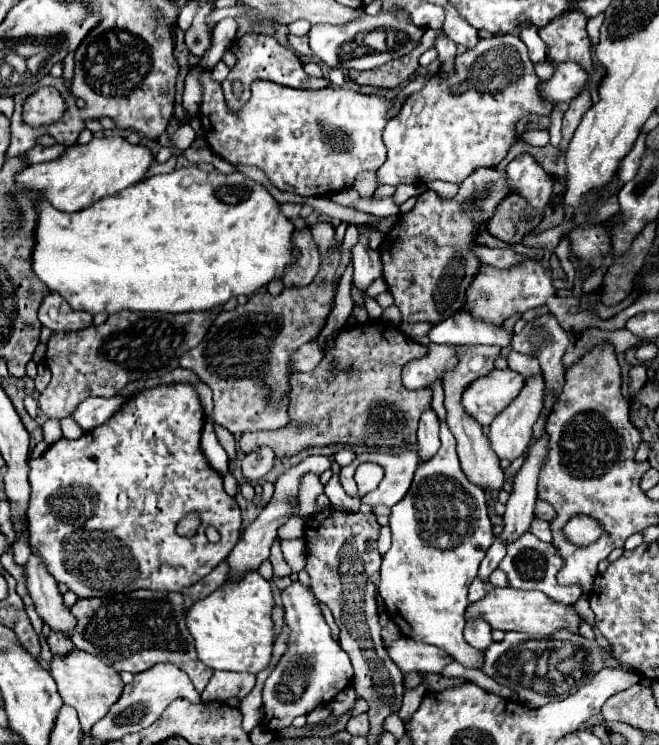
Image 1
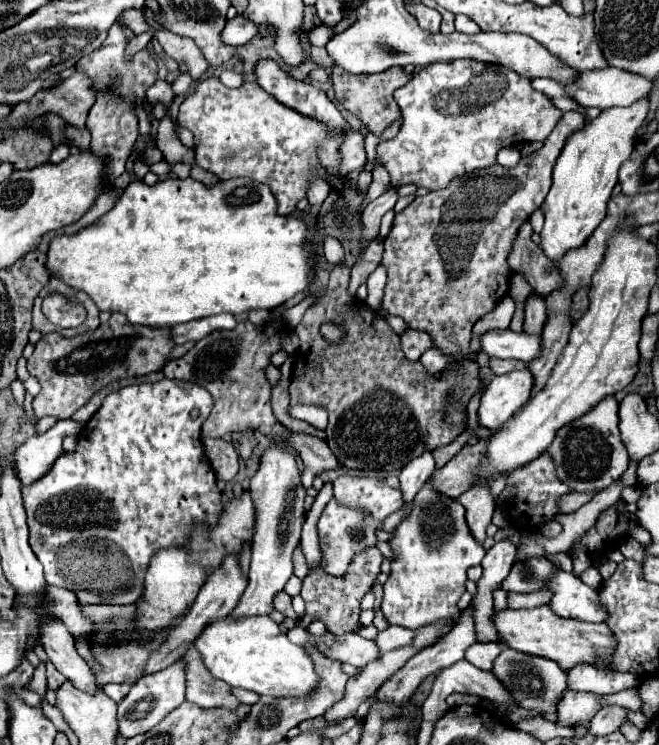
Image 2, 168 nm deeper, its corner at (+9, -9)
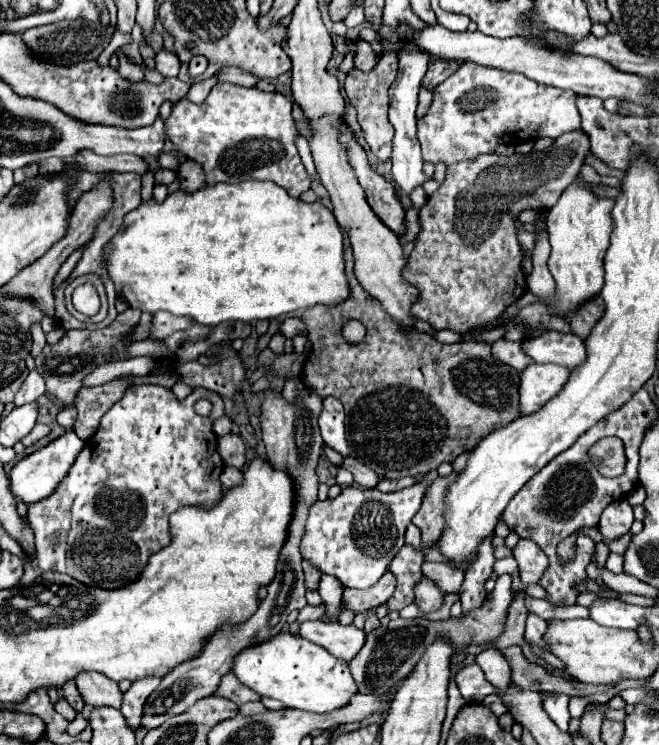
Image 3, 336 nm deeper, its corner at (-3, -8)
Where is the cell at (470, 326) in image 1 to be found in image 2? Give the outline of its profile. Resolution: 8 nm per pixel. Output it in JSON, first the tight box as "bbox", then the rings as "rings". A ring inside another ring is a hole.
{"bbox":[480,329,540,363],"rings":[[[494,329],[480,335],[480,351],[498,359],[520,359],[530,363],[540,353],[540,339],[510,329]]]}

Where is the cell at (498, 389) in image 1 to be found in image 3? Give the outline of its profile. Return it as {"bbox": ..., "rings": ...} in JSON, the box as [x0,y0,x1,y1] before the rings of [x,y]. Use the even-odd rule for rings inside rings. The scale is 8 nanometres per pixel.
{"bbox":[520,362,570,414],"rings":[[[532,362],[520,380],[520,410],[524,414],[538,412],[550,398],[554,398],[568,382],[570,368],[544,366]]]}

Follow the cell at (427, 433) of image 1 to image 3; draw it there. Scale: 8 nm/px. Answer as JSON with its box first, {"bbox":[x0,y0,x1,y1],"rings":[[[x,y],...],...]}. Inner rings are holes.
{"bbox":[300,472,438,590],"rings":[[[430,472],[426,480],[400,492],[384,494],[376,488],[368,490],[350,486],[344,488],[334,500],[316,500],[310,506],[304,536],[300,542],[302,560],[308,560],[322,574],[338,578],[346,588],[360,590],[376,584],[388,570],[392,558],[404,546],[404,532],[422,504],[424,488],[428,488],[436,476],[438,474]],[[392,524],[396,530],[392,530]]]}

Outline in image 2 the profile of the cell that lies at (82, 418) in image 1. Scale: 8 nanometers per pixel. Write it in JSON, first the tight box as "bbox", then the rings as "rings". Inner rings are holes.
{"bbox":[16,419,84,485],"rings":[[[62,419],[42,435],[30,437],[16,449],[16,469],[22,485],[40,479],[52,463],[62,455],[62,441],[68,435],[78,435],[84,425],[74,419]]]}

